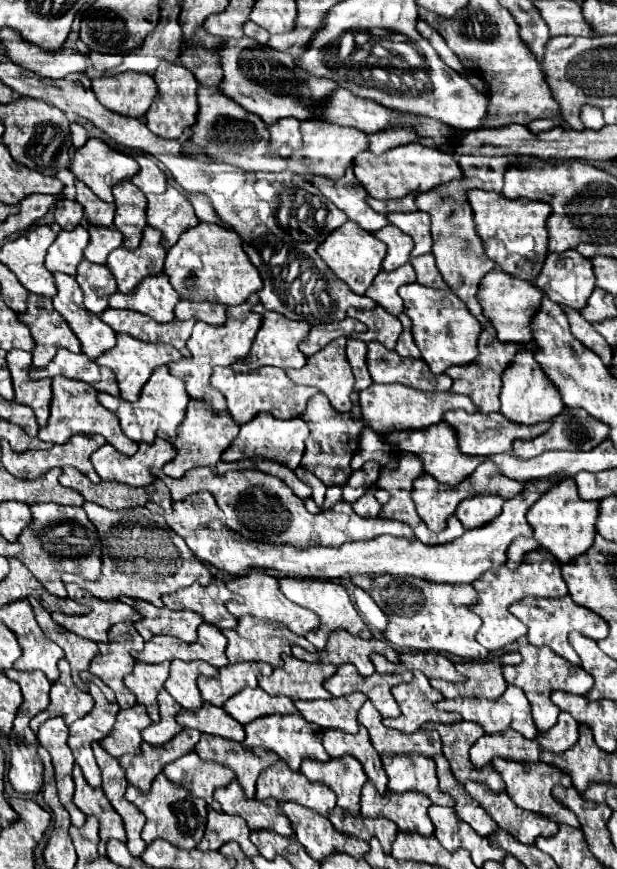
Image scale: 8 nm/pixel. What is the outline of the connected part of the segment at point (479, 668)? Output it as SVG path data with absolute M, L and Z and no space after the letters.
M506 653L496 659L488 661L466 661L456 663L458 673L464 673L464 683L448 683L432 679L430 685L438 689L446 699L454 697L480 697L480 699L496 699L502 697L504 689L508 687L502 677L504 665L520 663L520 653Z

